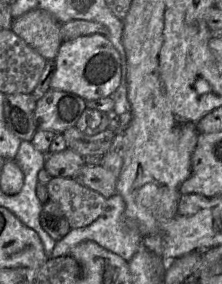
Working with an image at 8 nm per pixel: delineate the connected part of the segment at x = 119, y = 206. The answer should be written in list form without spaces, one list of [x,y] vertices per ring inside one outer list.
[[[116,193],[107,198],[102,214],[88,226],[71,229],[66,236],[56,242],[49,257],[69,256],[70,251],[76,245],[85,241],[93,241],[128,262],[142,248],[142,236],[136,223],[126,217],[125,208],[125,201],[121,195]]]

